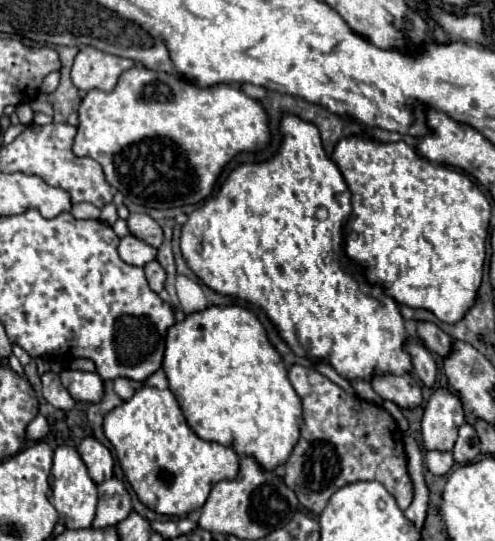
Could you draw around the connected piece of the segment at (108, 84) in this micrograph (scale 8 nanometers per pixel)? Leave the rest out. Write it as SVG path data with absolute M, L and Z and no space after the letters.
M86 45L80 49L80 53L74 59L72 83L80 91L90 91L90 89L112 91L122 71L130 69L132 65L134 65L132 59L116 57L116 55L110 55L96 47Z

